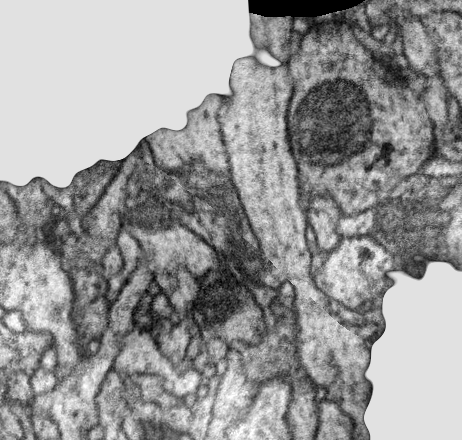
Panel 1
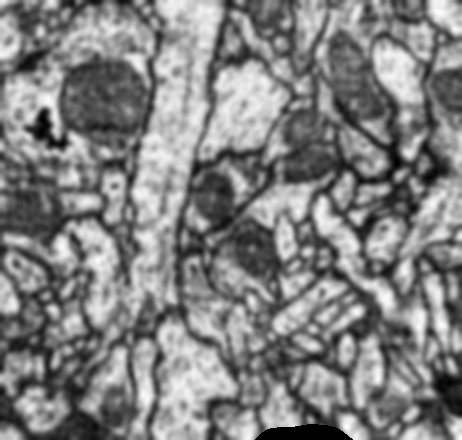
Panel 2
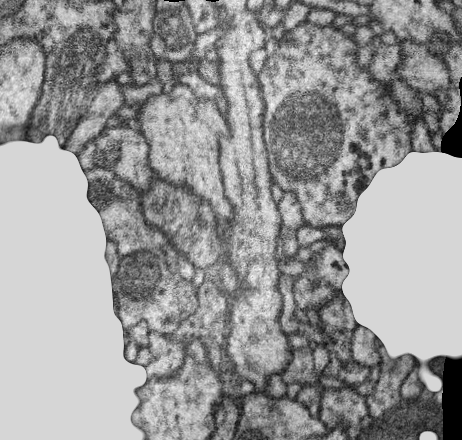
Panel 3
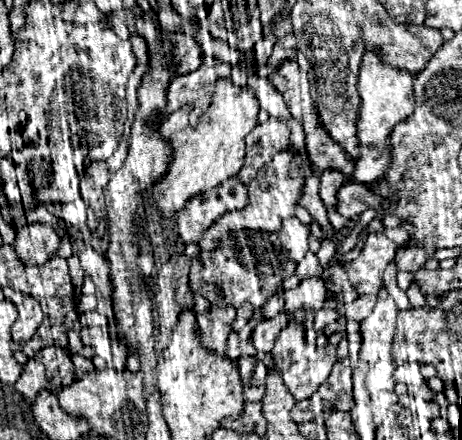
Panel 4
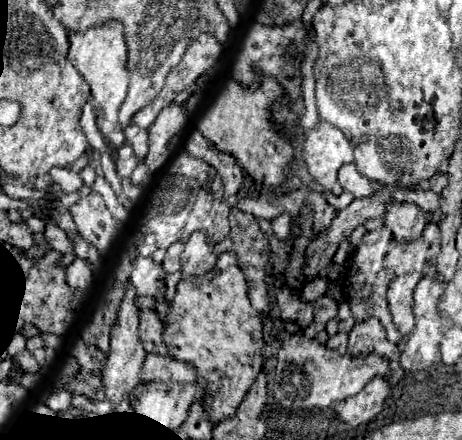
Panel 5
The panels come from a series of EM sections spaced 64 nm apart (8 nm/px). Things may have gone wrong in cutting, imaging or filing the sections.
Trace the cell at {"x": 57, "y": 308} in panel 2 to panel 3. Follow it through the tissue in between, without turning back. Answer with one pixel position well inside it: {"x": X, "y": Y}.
{"x": 322, "y": 358}

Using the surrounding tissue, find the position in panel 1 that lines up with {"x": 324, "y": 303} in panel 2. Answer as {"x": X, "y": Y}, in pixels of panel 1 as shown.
{"x": 144, "y": 370}

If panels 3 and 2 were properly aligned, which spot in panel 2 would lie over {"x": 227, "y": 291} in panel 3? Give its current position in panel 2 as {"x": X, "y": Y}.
{"x": 178, "y": 253}

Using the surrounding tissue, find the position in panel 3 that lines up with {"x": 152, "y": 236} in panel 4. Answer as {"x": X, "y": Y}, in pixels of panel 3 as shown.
{"x": 235, "y": 257}

